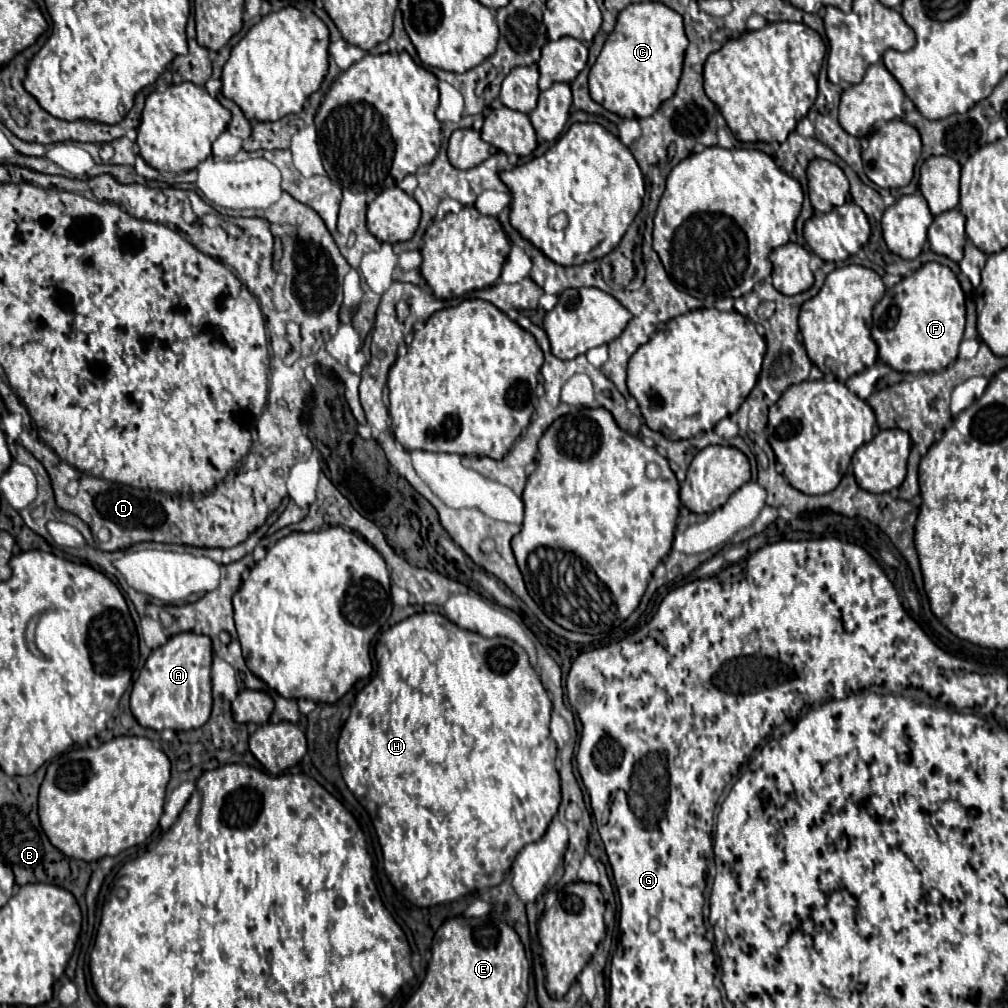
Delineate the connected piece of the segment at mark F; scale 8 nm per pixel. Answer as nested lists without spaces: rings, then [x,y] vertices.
[[[927,262],[923,268],[903,278],[897,286],[889,288],[873,310],[871,336],[877,342],[879,358],[899,372],[941,372],[959,354],[959,344],[965,332],[965,294],[957,276],[939,262]]]

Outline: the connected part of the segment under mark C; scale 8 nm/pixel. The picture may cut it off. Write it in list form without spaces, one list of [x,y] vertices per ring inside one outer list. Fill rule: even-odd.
[[[661,2],[629,4],[619,14],[615,30],[591,66],[591,98],[621,118],[639,120],[653,116],[665,100],[675,96],[687,46],[689,40],[685,36],[683,18],[673,8]]]

